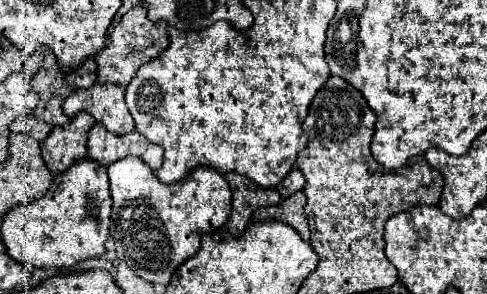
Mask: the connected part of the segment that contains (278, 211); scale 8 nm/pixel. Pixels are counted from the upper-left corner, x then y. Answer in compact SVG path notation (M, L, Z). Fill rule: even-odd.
M295 192L289 198L283 198L277 206L269 206L269 208L259 208L253 214L255 222L265 222L265 220L279 220L285 222L289 226L293 226L299 236L309 242L309 226L307 226L307 218L305 218L305 194L303 192Z

